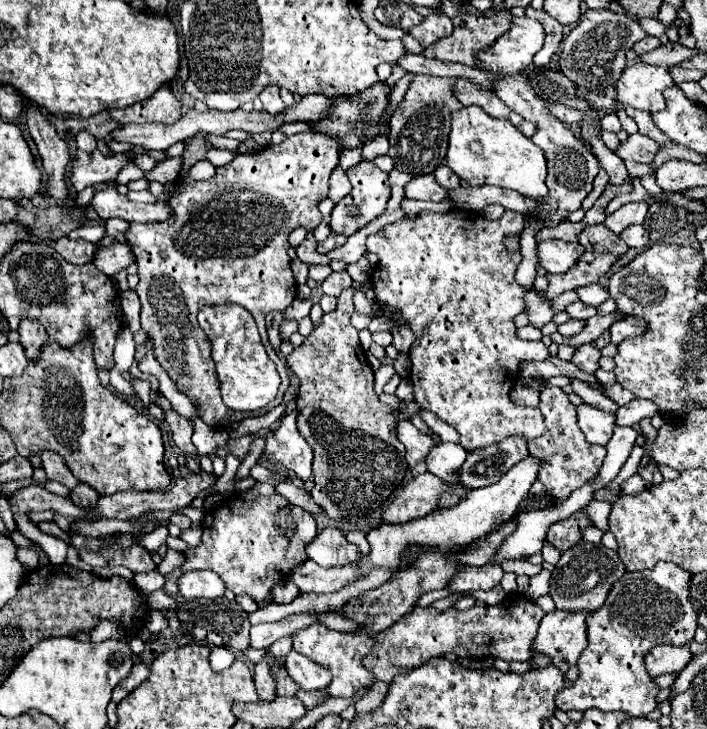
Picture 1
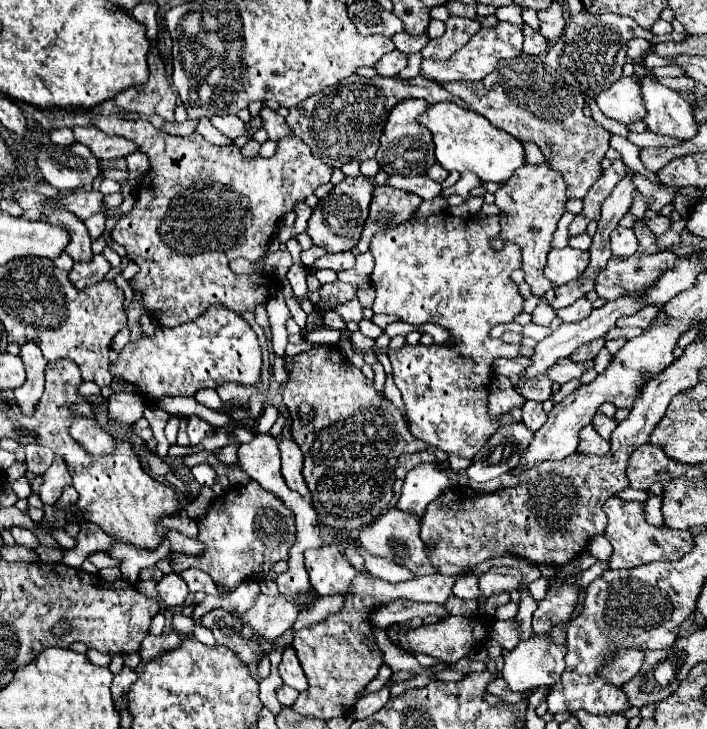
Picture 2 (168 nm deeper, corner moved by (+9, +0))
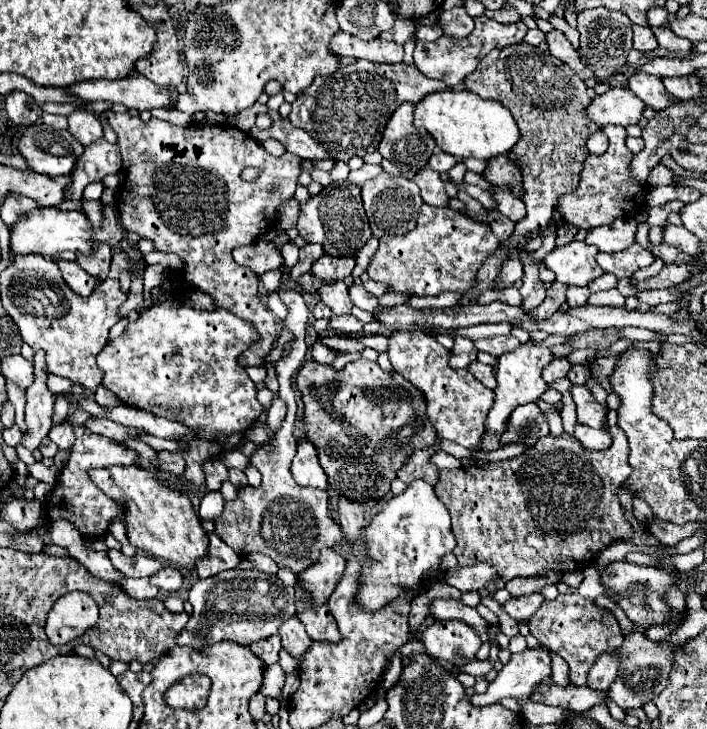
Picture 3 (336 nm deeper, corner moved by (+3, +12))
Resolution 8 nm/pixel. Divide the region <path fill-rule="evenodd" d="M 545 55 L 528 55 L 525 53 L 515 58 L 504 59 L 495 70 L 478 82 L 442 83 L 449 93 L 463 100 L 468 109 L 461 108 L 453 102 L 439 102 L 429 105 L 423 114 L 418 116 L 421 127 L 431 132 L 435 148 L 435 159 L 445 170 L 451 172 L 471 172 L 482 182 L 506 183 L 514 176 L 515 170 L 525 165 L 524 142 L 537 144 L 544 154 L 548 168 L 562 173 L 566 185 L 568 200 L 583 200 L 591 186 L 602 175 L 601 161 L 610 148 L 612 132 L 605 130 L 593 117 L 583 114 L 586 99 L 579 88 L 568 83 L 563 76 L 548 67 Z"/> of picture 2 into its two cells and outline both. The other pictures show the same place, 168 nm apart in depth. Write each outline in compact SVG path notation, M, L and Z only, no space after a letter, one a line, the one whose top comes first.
M522 53L515 58L501 60L493 72L478 82L461 81L441 85L453 96L463 100L468 109L485 116L496 128L511 134L521 143L537 144L546 158L548 168L562 173L567 199L583 200L591 186L602 175L601 161L610 148L612 132L605 130L593 117L583 114L583 107L587 105L587 101L582 92L564 80L554 68L548 67L545 55L546 53L538 55Z
M439 102L429 105L418 116L418 123L431 132L435 159L449 172L469 171L476 174L482 182L506 183L514 176L515 170L526 166L526 153L520 140L496 128L485 116L471 109L461 108L453 102Z

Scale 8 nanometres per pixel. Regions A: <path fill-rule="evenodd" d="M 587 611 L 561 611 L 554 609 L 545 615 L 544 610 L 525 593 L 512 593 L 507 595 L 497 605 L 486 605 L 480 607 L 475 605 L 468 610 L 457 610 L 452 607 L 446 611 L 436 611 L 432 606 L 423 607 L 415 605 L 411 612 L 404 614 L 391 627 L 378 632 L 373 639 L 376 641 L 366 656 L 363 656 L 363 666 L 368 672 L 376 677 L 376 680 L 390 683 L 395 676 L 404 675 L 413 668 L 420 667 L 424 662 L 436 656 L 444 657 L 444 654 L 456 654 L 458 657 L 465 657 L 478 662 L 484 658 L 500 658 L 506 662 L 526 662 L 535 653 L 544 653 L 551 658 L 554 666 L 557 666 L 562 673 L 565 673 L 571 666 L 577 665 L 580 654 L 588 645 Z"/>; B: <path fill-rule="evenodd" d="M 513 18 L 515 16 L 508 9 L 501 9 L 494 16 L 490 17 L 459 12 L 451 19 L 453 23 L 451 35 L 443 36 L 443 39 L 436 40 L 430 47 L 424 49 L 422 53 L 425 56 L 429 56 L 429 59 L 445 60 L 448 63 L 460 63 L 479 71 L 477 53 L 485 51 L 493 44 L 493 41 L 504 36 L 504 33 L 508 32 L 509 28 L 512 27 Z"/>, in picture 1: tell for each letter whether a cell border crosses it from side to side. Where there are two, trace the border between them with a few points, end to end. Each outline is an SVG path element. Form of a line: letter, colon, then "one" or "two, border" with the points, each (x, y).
A: two, border (544, 614), (541, 617), (536, 635), (531, 644), (531, 649), (534, 653)
B: one

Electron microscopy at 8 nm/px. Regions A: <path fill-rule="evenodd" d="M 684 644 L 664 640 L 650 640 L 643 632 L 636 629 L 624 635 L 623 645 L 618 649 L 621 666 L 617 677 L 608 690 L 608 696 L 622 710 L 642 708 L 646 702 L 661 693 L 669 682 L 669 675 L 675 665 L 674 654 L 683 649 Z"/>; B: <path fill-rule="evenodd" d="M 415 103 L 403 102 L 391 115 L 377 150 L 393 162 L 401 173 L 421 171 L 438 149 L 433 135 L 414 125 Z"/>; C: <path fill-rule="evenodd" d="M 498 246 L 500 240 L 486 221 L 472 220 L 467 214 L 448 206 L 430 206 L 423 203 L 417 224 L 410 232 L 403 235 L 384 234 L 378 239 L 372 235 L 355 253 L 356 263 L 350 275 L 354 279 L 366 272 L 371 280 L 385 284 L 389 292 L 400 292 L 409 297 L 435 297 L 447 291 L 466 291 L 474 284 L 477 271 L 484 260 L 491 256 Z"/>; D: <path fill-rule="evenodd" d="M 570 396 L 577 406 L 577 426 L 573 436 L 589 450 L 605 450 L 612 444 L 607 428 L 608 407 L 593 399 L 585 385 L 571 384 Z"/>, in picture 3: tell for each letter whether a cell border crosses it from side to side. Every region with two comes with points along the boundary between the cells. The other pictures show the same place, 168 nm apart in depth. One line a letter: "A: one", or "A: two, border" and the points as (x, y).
A: one
B: one
C: two, border (378, 239), (377, 248), (370, 259), (366, 271)
D: two, border (577, 423), (584, 423), (591, 427), (606, 428)

